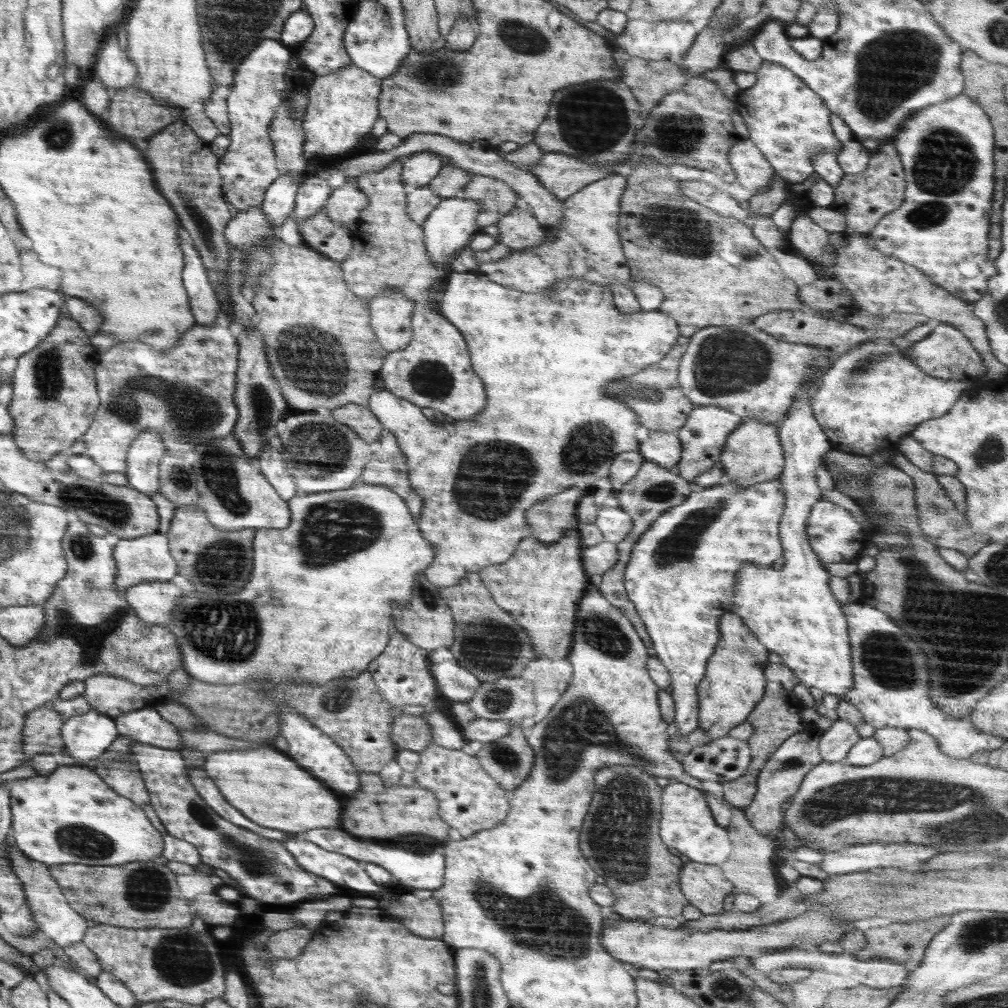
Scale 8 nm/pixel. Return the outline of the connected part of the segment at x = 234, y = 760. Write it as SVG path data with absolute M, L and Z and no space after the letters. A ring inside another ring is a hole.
M180 748L187 770L202 767L222 792L222 796L252 822L284 832L304 832L310 828L340 828L341 800L325 784L302 770L288 756L274 750L236 750L224 754L196 752Z

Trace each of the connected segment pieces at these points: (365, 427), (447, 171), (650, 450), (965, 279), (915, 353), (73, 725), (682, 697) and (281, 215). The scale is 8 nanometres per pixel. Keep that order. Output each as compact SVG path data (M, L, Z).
M350 404L328 411L327 414L337 422L352 428L364 442L378 441L384 433L382 424L372 415L368 407Z
M446 164L429 183L429 190L438 194L441 201L452 198L466 187L472 175L474 175L472 170L462 170L456 164Z
M649 432L648 439L640 445L638 452L645 461L666 470L676 467L681 460L681 444L676 432Z
M963 92L944 102L921 108L906 124L896 138L896 148L904 169L906 191L904 202L883 216L868 234L868 244L884 256L896 258L920 270L928 280L960 300L975 303L987 291L987 282L996 274L993 260L988 256L990 210L994 195L994 135L991 119Z
M939 322L926 338L913 343L908 352L902 354L910 358L924 374L942 380L966 380L973 376L982 378L986 374L982 355L974 349L967 336L948 323Z
M93 709L66 719L62 732L65 741L63 750L76 764L96 760L119 734L114 719Z
M780 478L748 488L724 480L708 488L694 489L683 503L663 512L632 549L624 575L625 590L645 624L656 656L670 672L669 691L675 702L675 724L680 735L688 735L697 727L698 684L703 680L708 660L720 640L720 617L733 607L732 589L742 563L748 561L759 567L770 567L783 556L779 527L784 509L784 488Z
M303 173L302 176L282 174L266 190L262 212L264 212L270 228L276 230L288 220L294 210L298 188L306 175L307 173Z

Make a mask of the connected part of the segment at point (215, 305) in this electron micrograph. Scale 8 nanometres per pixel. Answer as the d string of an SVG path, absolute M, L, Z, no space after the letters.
M180 240L180 248L184 250L184 272L182 280L187 295L189 296L189 305L195 318L195 324L198 326L212 326L215 324L216 316L220 312L220 303L216 299L213 284L206 274L206 267L198 251L194 246L186 244Z

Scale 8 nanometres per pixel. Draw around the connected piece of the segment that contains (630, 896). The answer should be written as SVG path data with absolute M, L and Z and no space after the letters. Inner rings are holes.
M628 765L600 768L594 778L594 802L590 804L590 810L580 830L580 852L596 875L604 878L604 885L610 888L615 899L611 906L612 912L620 914L622 918L643 920L653 916L680 916L684 907L689 905L680 891L680 871L684 865L680 857L670 853L658 836L663 788L656 783L654 776Z

